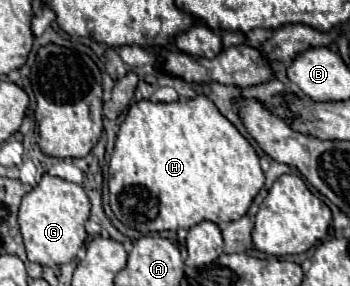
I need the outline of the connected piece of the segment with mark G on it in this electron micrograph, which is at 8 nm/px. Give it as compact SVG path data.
M44 174L42 180L22 198L18 224L28 252L28 260L42 266L62 266L76 258L76 252L86 240L84 224L90 216L90 200L82 186Z

